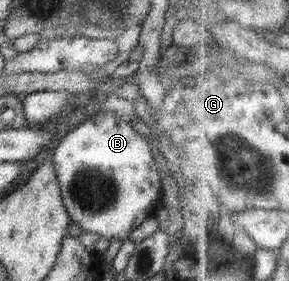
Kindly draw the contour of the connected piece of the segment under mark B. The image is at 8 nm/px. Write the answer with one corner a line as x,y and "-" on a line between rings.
98,109
93,118
87,118
55,143
52,165
61,191
60,199
67,208
69,219
79,225
83,233
95,232
110,242
126,241
143,220
159,216
161,201
169,196
162,189
160,161
147,141
144,135
135,130
134,123
108,109

